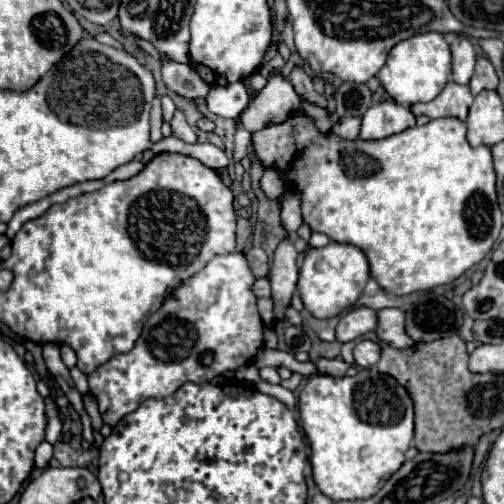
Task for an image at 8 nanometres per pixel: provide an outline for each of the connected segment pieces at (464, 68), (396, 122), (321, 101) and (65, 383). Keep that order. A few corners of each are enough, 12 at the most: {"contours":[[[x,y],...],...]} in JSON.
{"contours":[[[462,34],[448,40],[452,80],[468,84],[476,62],[474,46]],[[396,102],[370,106],[358,138],[380,140],[414,124],[408,108]],[[302,68],[290,74],[302,100],[326,108],[326,96],[318,96],[312,80]],[[44,344],[46,368],[64,390],[74,410],[82,416],[84,428],[90,418],[82,406],[70,370],[62,362],[56,344]]]}

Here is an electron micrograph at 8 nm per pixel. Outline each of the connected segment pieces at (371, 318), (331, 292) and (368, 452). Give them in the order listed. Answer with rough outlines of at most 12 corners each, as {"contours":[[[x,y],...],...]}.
{"contours":[[[370,308],[346,312],[336,326],[336,340],[350,342],[376,326]],[[308,248],[298,292],[316,318],[354,306],[370,278],[364,252]],[[374,368],[298,400],[320,492],[374,496],[414,436],[404,386]]]}

